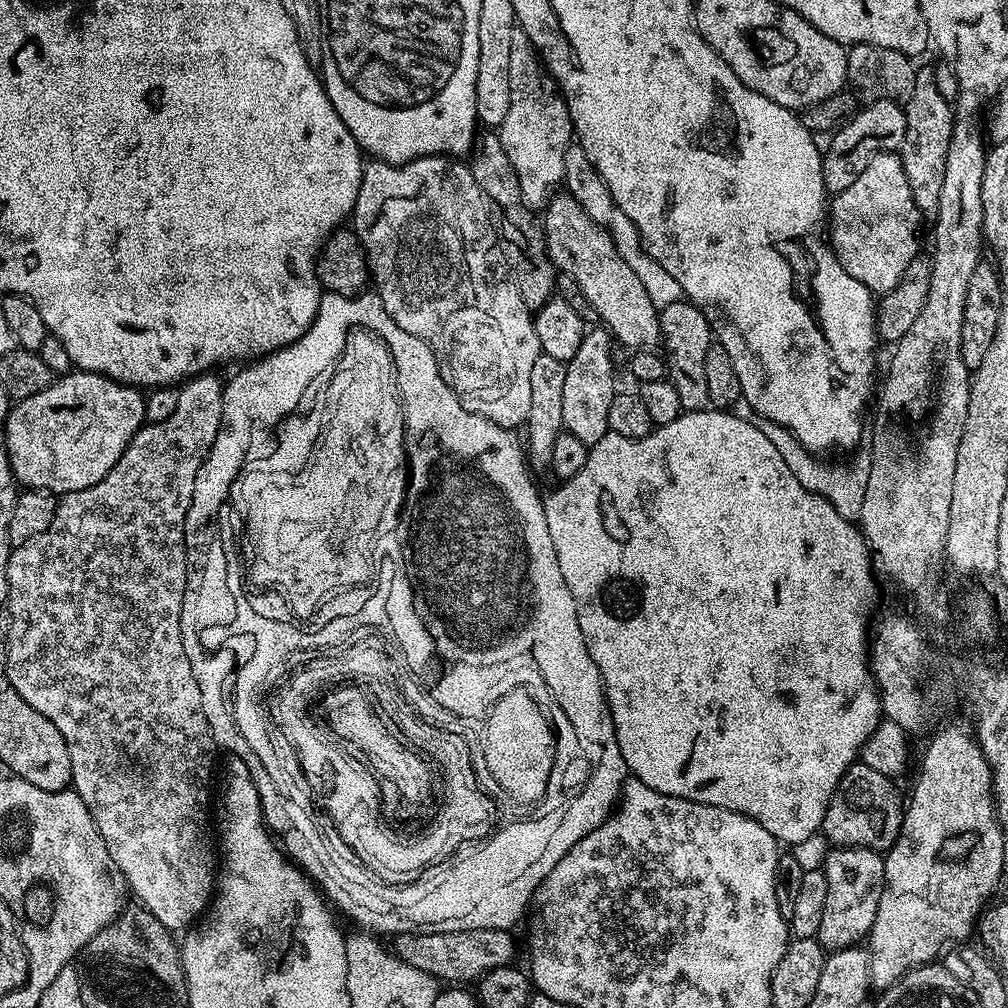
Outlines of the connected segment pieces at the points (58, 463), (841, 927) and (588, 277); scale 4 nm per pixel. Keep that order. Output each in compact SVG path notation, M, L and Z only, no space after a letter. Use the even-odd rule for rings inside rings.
M73 370L53 379L52 385L30 398L17 400L8 409L8 417L2 421L2 439L6 442L8 461L17 485L37 492L63 494L74 490L86 490L94 486L122 458L126 446L145 423L145 393L130 384L120 384L97 372Z
M833 847L824 860L826 907L822 910L822 926L815 939L829 953L855 948L867 937L878 914L878 902L884 889L884 856L873 848Z
M567 194L553 195L544 205L542 227L552 263L577 282L615 341L625 344L628 350L655 349L661 343L658 311L650 302L641 280L618 254L607 227L594 222L594 218Z

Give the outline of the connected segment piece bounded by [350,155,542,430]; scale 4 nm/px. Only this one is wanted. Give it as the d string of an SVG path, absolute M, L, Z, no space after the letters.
M423 156L417 160L411 160L405 164L388 164L384 160L373 159L371 162L365 163L364 173L362 174L362 186L358 186L358 198L354 202L354 210L350 217L350 227L355 232L356 237L360 239L360 247L364 249L364 256L368 260L368 270L370 273L371 283L374 285L374 291L377 296L382 298L382 306L386 306L386 314L390 318L394 318L394 322L398 326L402 326L402 330L406 334L410 334L414 338L422 338L422 342L426 342L430 346L430 350L436 356L436 364L440 367L442 378L448 381L452 391L456 397L462 402L462 406L466 410L470 410L474 414L478 414L482 418L486 418L490 422L494 422L500 428L519 429L527 421L528 411L530 410L530 370L534 370L534 362L541 353L538 340L538 334L535 333L535 322L533 313L526 306L526 302L522 302L522 294L516 288L515 279L510 275L510 269L506 263L505 257L502 255L502 249L497 241L496 232L492 229L492 211L490 210L490 202L486 198L486 194L482 194L482 186L478 186L478 182L474 182L474 174L471 167L467 163L461 162L456 158L442 156Z

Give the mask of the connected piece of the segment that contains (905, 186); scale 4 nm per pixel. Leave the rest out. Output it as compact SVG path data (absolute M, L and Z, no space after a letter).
M880 152L874 158L870 158L870 162L866 166L866 170L862 170L862 174L858 174L858 178L851 186L846 186L846 190L835 193L830 200L830 243L832 249L836 252L838 262L842 266L842 270L846 270L846 274L850 274L850 278L858 278L858 282L862 282L862 286L866 286L873 294L883 294L893 292L900 285L906 266L910 266L910 262L921 251L920 248L920 220L922 214L918 210L918 206L914 202L914 194L910 194L910 182L906 182L906 170L902 170L902 162L896 152Z

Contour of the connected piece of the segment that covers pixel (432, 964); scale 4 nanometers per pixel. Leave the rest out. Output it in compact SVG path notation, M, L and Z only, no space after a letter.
M500 926L482 930L461 928L459 932L401 932L395 937L395 951L405 964L436 977L437 981L476 982L496 967L506 967L513 963L516 944L508 932L511 931Z

